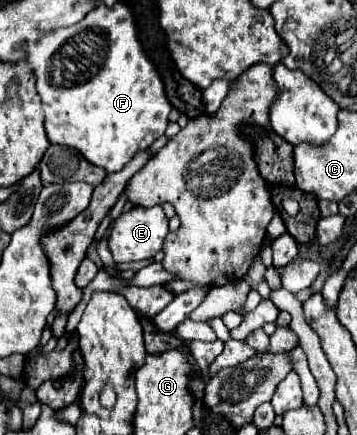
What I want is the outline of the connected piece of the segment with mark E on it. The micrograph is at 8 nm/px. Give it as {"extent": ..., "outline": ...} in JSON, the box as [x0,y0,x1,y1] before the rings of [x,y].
{"extent":[109,206,169,264],"outline":[[[137,206],[131,212],[125,212],[117,218],[115,228],[111,232],[111,238],[109,238],[109,248],[111,248],[117,264],[151,260],[161,250],[167,234],[169,234],[169,218],[165,216],[161,206],[151,206],[151,208]]]}

